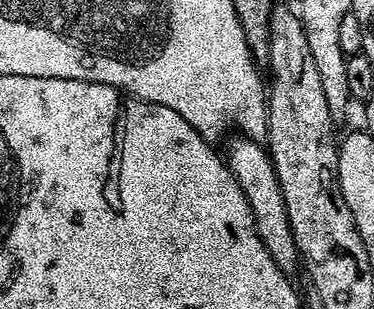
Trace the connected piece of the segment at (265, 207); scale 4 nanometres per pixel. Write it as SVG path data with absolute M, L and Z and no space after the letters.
M253 140L241 141L245 142L233 142L229 146L229 171L235 176L239 188L243 188L243 196L247 196L247 204L253 213L253 226L257 230L257 235L261 237L262 244L267 248L271 260L275 260L280 270L292 271L293 261L296 263L299 255L273 161L269 159L268 149L264 145Z

